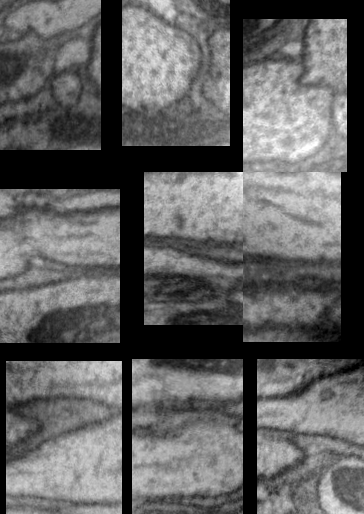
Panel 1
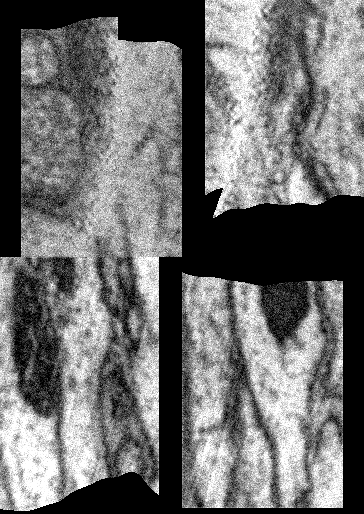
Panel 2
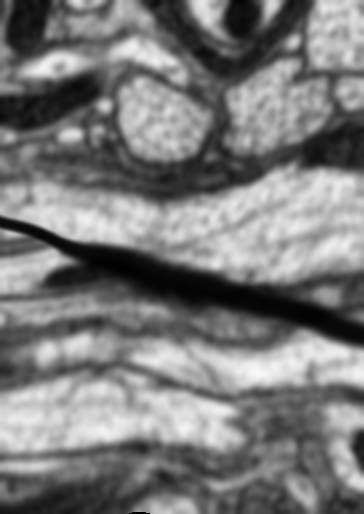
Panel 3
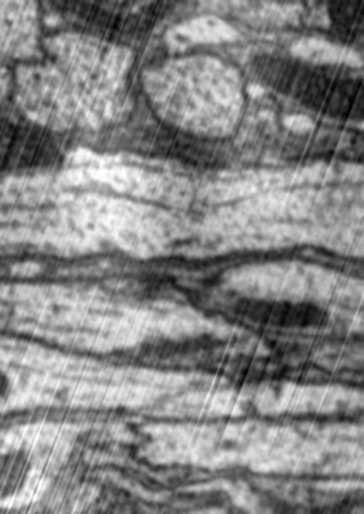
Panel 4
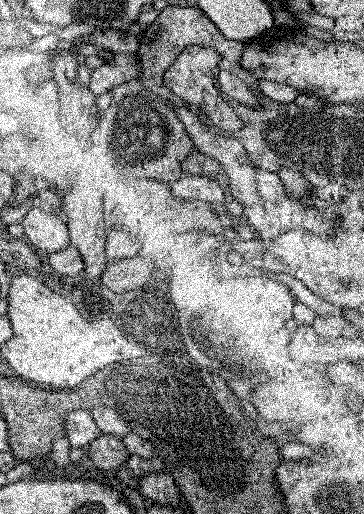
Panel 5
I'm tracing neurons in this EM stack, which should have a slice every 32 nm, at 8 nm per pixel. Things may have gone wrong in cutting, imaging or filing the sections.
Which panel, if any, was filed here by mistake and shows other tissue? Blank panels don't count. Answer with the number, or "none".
5

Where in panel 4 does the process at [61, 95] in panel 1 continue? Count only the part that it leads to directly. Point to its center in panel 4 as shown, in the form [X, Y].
[269, 121]

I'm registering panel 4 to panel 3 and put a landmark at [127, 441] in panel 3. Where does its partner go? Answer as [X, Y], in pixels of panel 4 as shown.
[249, 473]

